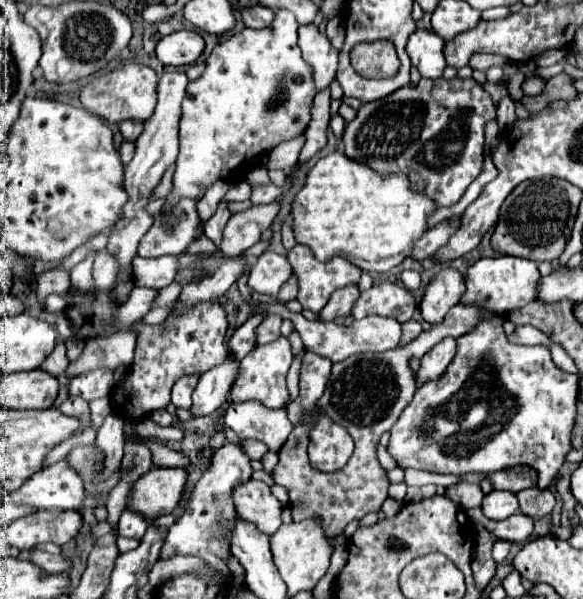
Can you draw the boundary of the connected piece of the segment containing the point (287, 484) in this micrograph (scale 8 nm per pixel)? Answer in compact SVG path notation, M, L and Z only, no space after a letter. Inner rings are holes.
M456 304L454 308L450 308L450 312L446 314L446 318L440 324L434 324L430 330L422 332L410 344L384 352L380 356L382 358L380 362L376 356L372 356L372 352L364 352L364 354L348 356L348 360L336 362L332 366L328 386L324 390L324 396L318 400L316 410L312 412L310 420L304 420L294 426L292 434L288 436L288 442L278 452L280 460L278 460L276 468L272 470L274 482L284 486L290 494L290 508L292 508L292 516L296 522L318 514L322 518L322 528L324 528L326 536L334 538L346 528L346 524L350 520L354 520L354 518L360 520L364 514L380 510L382 502L388 498L390 480L388 480L386 470L380 466L380 462L376 458L376 448L378 448L380 436L384 432L390 432L390 428L398 420L400 412L414 396L416 374L410 368L410 360L422 358L442 338L446 338L446 336L460 338L466 332L472 332L472 328L476 328L474 326L476 322L494 317L496 314L492 312ZM318 414L326 414L328 418L332 418L332 422L344 426L356 442L354 454L348 460L348 464L344 468L336 470L334 474L320 474L308 462L306 444L308 444L312 424L316 422Z

